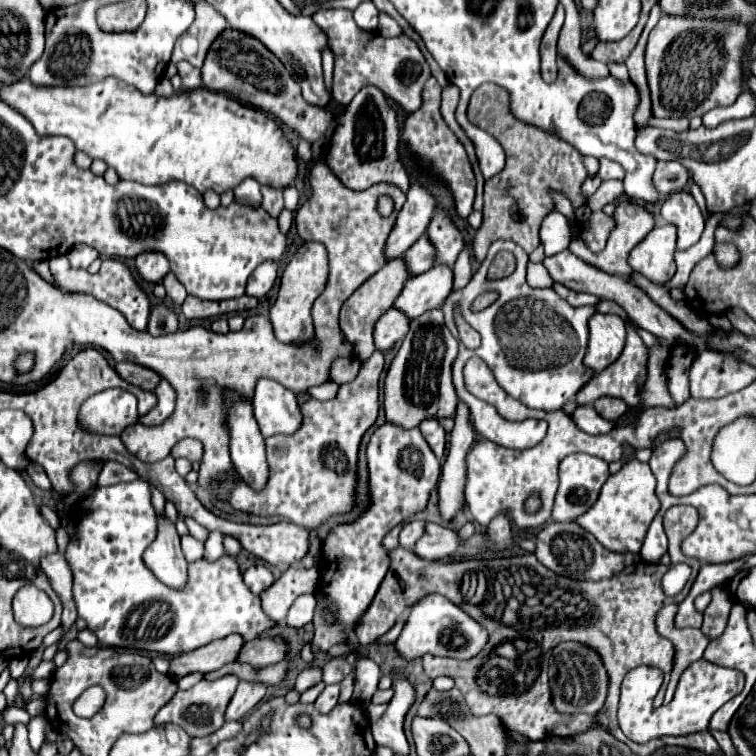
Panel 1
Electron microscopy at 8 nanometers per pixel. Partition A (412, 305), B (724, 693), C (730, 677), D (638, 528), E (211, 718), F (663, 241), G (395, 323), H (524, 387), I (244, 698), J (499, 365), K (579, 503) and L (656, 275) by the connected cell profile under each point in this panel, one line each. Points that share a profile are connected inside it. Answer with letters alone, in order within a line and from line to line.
A
B C
D
E
F L
G
H J
I
K

